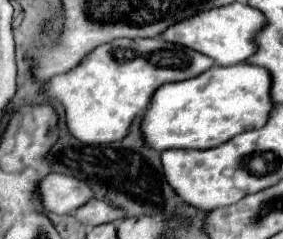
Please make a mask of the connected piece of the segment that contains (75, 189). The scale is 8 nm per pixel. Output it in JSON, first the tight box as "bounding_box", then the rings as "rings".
{"bounding_box":[39,173,93,213],"rings":[[[51,173],[39,183],[41,201],[49,213],[73,213],[89,199],[93,199],[93,189],[75,177]]]}

